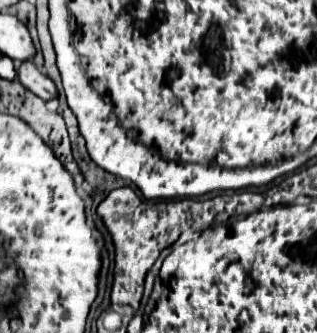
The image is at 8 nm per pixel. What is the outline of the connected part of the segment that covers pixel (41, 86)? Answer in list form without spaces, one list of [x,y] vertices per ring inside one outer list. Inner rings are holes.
[[[22,61],[16,69],[18,81],[44,101],[56,99],[56,87],[48,75],[44,75],[32,61]]]

